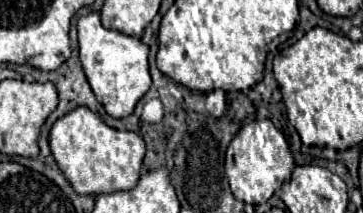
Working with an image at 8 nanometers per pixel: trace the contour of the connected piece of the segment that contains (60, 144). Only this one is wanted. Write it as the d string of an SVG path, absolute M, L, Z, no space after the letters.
M75 107L67 115L59 117L51 127L49 143L59 169L67 175L67 181L79 195L129 191L139 181L145 157L143 139L133 131L117 131L107 127L87 107Z

